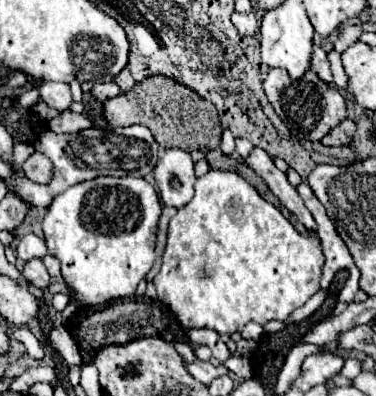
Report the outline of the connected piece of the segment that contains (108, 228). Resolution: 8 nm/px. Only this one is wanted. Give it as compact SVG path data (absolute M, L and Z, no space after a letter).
M94 178L70 186L66 192L56 196L42 222L48 252L62 264L62 276L74 294L90 306L98 306L116 298L126 298L136 292L138 282L148 274L154 264L154 242L156 226L162 212L160 198L152 184L144 178Z

